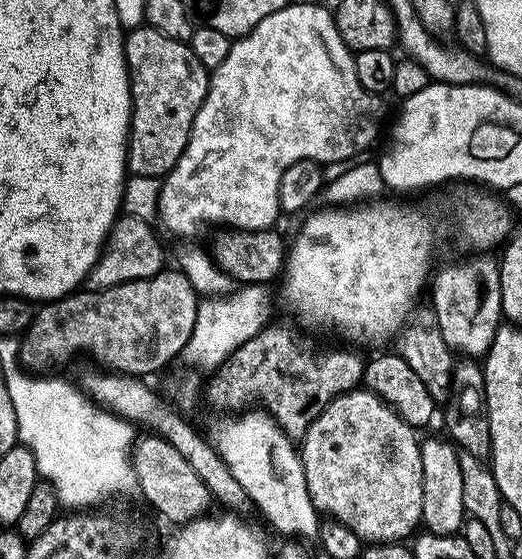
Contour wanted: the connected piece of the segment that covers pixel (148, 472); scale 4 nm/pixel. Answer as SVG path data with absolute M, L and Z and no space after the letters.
M146 436L139 443L134 443L130 451L131 469L133 471L133 482L139 485L141 493L147 497L147 502L163 518L168 518L174 524L190 522L191 519L198 517L208 503L211 504L213 495L207 486L189 468L189 460L173 448L165 439L158 436Z

